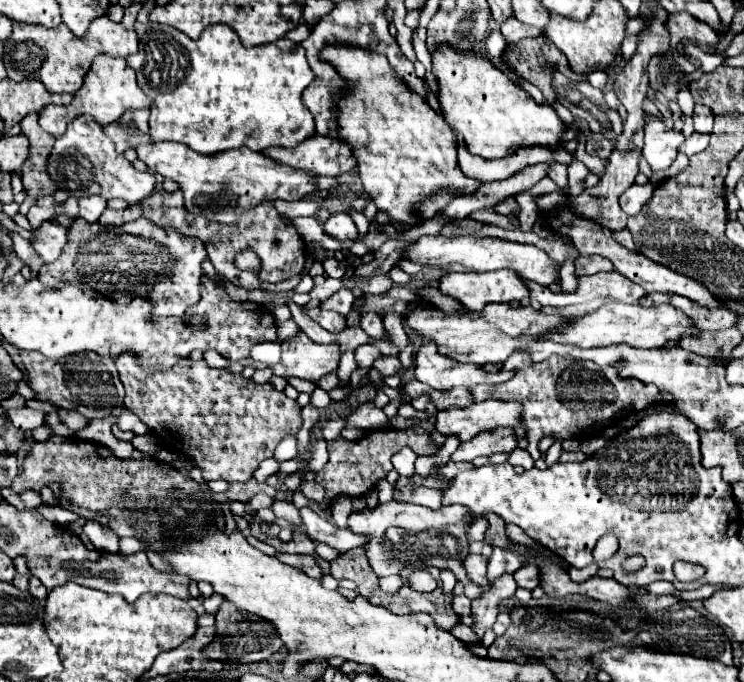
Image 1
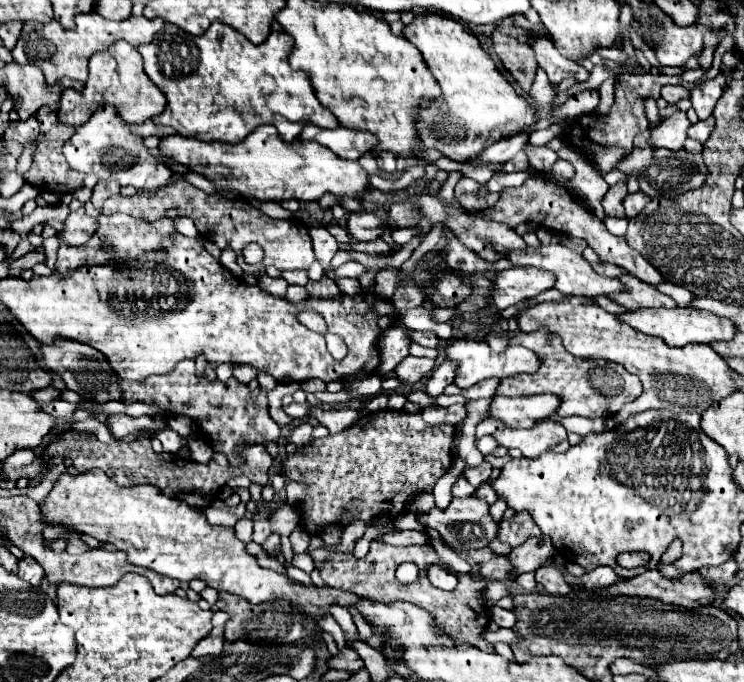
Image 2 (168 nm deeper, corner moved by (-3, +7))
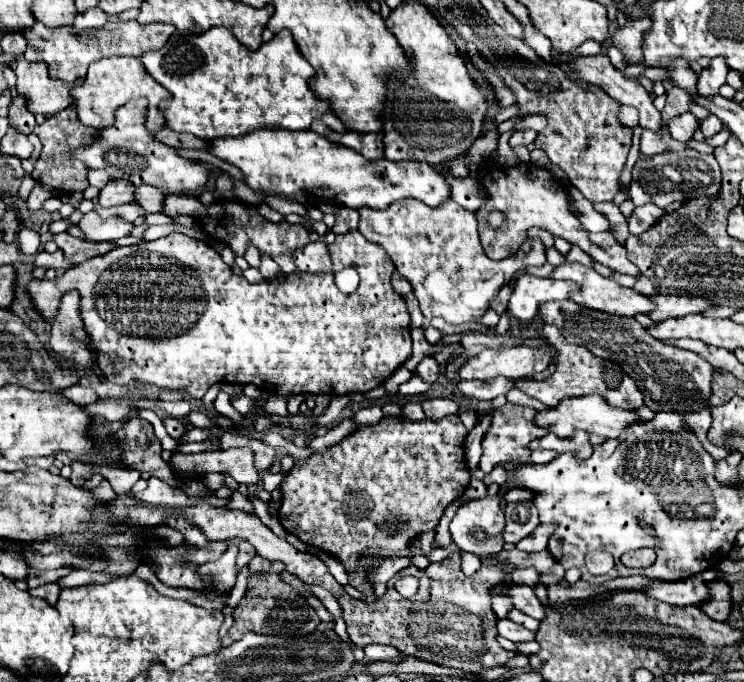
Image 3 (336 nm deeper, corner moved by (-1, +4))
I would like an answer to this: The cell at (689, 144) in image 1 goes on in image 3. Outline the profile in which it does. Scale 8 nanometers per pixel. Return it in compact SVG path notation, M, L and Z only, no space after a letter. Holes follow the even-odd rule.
M709 115L709 117L703 119L703 123L701 123L701 131L703 131L705 137L713 137L713 135L719 133L721 129L723 129L723 125L721 125L721 121L719 121L715 115Z

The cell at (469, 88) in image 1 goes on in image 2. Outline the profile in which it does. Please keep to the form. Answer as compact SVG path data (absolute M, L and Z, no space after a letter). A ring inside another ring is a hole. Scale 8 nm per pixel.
M427 14L417 16L413 24L405 26L403 36L419 48L427 68L443 92L441 102L431 104L431 110L423 116L423 142L427 148L435 148L443 156L463 162L475 158L479 150L491 142L503 136L515 136L535 126L535 108L525 96L517 94L507 78L497 70L495 62L483 50L479 38L467 28L467 24Z

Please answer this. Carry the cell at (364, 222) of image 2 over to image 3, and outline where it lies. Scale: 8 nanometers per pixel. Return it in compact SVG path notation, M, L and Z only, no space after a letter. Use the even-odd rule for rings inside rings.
M401 199L385 209L361 209L359 213L359 231L365 239L387 249L397 273L411 283L427 319L441 317L453 325L475 321L483 317L499 289L511 283L517 273L525 273L527 267L541 267L547 261L545 245L539 239L525 239L517 255L491 261L479 243L475 213L455 201L431 209L417 199Z

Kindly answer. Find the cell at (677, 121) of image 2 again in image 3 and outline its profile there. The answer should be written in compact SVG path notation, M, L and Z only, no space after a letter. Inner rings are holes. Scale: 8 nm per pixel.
M681 113L681 115L673 117L667 125L669 125L673 139L687 143L693 139L693 133L699 129L699 119L693 113Z

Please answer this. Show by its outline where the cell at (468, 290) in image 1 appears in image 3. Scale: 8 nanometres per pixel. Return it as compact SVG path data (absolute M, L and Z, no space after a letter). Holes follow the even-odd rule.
M523 273L515 283L515 291L509 299L509 313L521 321L535 319L541 303L569 299L571 293L577 293L577 283L557 281L557 279L539 279Z

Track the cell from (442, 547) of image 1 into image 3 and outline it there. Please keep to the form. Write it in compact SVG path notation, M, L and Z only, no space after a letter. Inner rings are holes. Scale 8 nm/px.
M498 494L465 503L463 507L459 507L459 511L455 513L455 517L451 521L453 541L463 551L477 555L481 561L493 557L495 553L499 553L503 549L503 543L505 543L501 537L503 529L505 529L505 517L503 517L503 509L501 509L501 496Z

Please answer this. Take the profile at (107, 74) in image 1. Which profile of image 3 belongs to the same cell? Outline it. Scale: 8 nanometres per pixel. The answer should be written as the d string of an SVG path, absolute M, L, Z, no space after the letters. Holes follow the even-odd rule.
M109 57L109 59L97 61L97 81L93 81L93 77L89 77L89 71L87 71L85 83L81 87L73 89L73 97L75 97L75 109L79 113L81 123L95 127L95 129L99 129L99 127L105 129L107 125L113 123L117 107L131 103L131 101L145 101L147 108L149 101L151 101L151 107L155 107L161 99L169 97L169 91L163 89L161 85L157 85L157 81L153 81L149 77L149 73L145 73L145 67L141 65L139 59L135 59L135 57Z

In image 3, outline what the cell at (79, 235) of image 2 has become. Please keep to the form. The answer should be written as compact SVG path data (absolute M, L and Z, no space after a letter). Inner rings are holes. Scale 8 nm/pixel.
M91 211L91 213L83 215L79 227L85 231L87 239L91 239L91 241L111 241L111 239L127 237L135 225L127 223L119 217L101 219L97 211Z

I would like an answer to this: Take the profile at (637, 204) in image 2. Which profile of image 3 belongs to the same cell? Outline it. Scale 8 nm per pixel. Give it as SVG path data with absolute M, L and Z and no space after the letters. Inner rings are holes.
M653 203L649 205L641 205L635 207L633 215L629 217L629 233L631 235L641 235L645 233L649 227L653 227L661 217L665 215L665 211Z

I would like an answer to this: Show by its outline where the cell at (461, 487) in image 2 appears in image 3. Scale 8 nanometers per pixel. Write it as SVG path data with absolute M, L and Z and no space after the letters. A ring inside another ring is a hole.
M505 403L503 407L499 407L499 409L493 411L493 423L491 423L487 435L481 441L483 455L481 455L479 467L485 473L491 473L491 469L495 465L505 465L505 463L525 465L525 463L531 463L529 443L547 435L547 429L541 429L539 425L533 423L533 417L535 415L537 415L537 409L521 407L521 405L513 405L513 403Z

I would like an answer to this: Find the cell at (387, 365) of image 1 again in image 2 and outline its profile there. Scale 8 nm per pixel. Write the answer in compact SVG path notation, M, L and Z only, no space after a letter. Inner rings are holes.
M405 356L397 368L395 374L399 380L405 380L409 384L417 384L423 376L427 376L433 370L435 362L429 358L415 358L415 356Z

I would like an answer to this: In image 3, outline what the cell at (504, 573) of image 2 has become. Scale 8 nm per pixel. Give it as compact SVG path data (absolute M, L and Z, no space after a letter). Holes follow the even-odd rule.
M525 567L525 569L515 569L511 573L511 581L517 585L527 585L527 587L537 587L541 585L539 581L539 573L533 567Z

